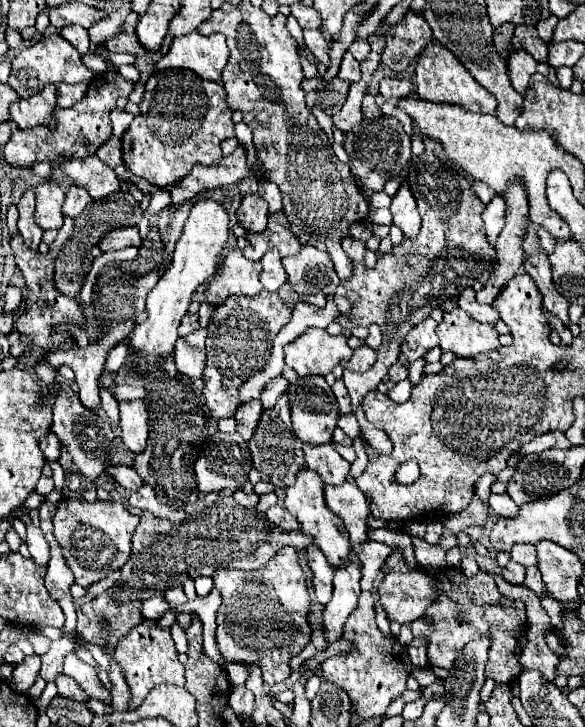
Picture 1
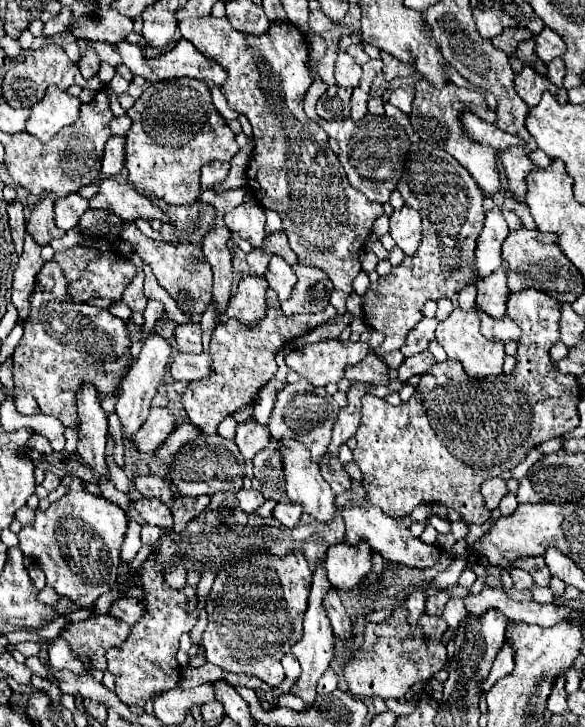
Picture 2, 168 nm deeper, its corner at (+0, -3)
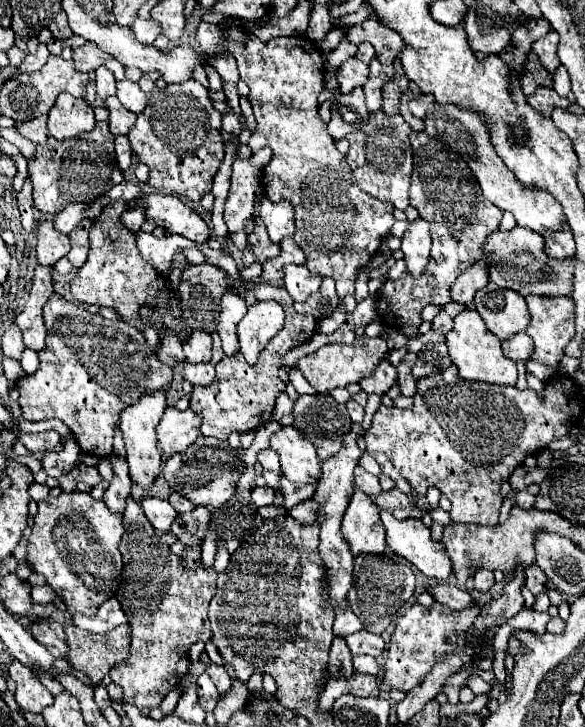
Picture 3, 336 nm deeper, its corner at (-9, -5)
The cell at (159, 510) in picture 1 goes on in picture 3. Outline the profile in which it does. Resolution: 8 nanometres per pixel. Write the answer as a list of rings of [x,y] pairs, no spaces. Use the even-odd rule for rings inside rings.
[[[145,497],[141,501],[145,517],[149,519],[149,523],[157,529],[157,531],[169,531],[171,523],[177,517],[177,511],[171,507],[169,501],[165,499],[157,499],[157,497]]]

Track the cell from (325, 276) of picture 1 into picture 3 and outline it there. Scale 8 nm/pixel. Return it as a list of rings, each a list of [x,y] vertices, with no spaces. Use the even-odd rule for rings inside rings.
[[[323,277],[321,289],[317,293],[313,293],[313,297],[307,297],[307,301],[295,303],[293,307],[297,313],[309,313],[317,319],[323,319],[323,317],[333,315],[337,305],[339,305],[339,297],[335,291],[335,281],[329,277]]]

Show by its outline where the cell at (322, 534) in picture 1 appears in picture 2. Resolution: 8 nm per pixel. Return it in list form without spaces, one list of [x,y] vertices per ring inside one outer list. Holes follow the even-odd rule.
[[[278,439],[280,443],[280,461],[284,465],[286,493],[294,503],[300,503],[306,513],[310,513],[316,521],[330,521],[334,517],[334,493],[324,481],[320,473],[320,465],[312,459],[310,451],[296,439]]]

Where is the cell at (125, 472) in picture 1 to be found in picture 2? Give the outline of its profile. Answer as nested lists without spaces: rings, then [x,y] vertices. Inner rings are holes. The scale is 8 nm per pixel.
[[[148,475],[148,477],[136,477],[134,487],[142,497],[158,497],[162,503],[170,503],[174,499],[170,483],[162,479],[160,475]]]

